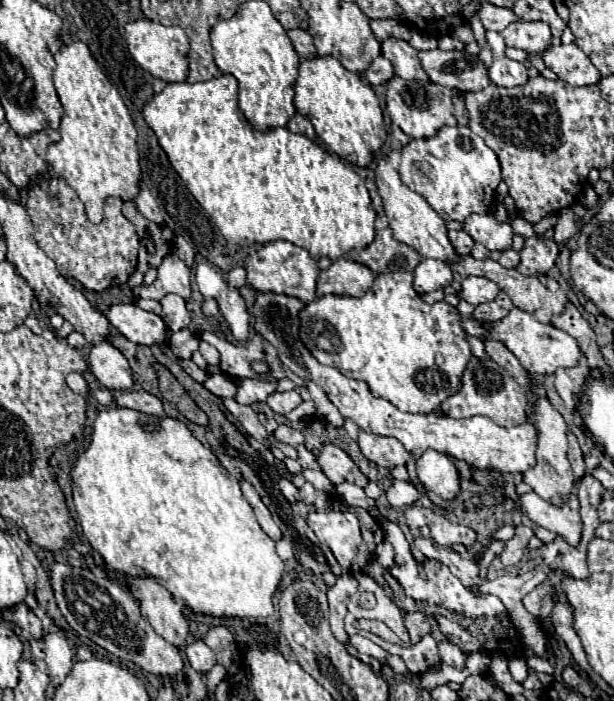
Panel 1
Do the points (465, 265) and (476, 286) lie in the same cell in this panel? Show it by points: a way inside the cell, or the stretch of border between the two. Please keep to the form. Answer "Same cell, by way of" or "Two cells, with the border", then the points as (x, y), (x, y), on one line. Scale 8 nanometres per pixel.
Two cells, with the border (459, 279), (466, 279), (470, 276), (487, 277), (487, 279), (495, 281), (495, 283), (497, 283), (497, 285), (499, 286), (500, 290)

